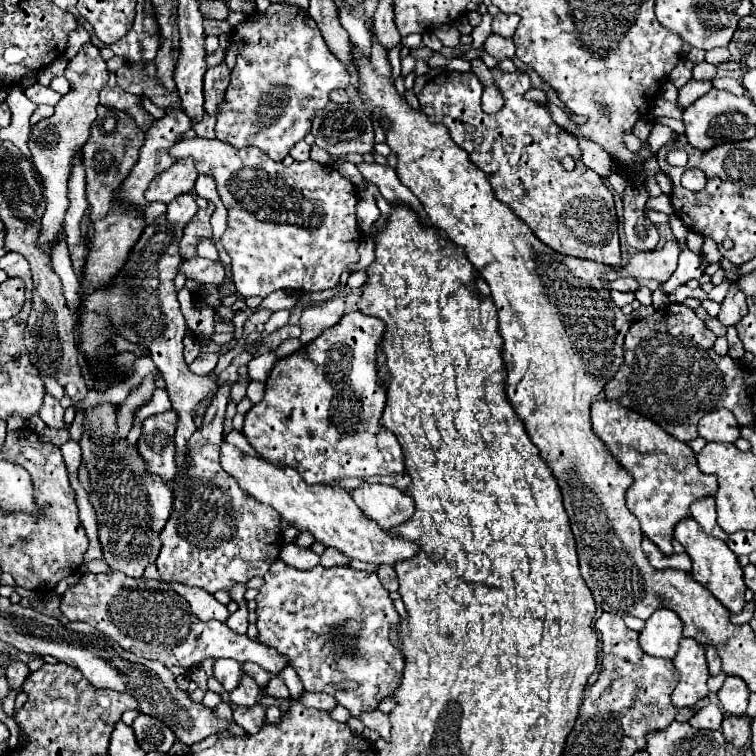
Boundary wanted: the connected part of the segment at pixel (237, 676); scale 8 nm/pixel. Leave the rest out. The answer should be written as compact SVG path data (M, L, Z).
M217 658L215 666L213 666L213 676L223 684L223 688L227 692L233 692L239 682L241 682L241 664L237 660L225 660L225 658Z

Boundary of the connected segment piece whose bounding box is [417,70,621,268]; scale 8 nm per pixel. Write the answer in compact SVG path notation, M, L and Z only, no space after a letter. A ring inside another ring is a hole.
M443 70L439 76L435 76L433 80L425 84L423 92L417 98L419 98L419 108L433 122L445 124L451 132L453 142L469 154L471 164L475 164L479 170L485 172L495 192L495 198L503 202L505 206L509 206L513 214L521 218L543 244L547 244L559 254L587 258L587 260L603 262L603 264L617 268L621 264L621 252L619 252L617 212L613 204L613 194L607 190L603 178L581 162L581 148L579 148L577 136L559 128L551 120L551 114L545 104L525 100L523 94L527 90L531 90L531 80L525 72L521 70L515 70L513 74L501 72L501 94L505 98L505 106L497 114L485 114L481 110L483 84L473 74L459 76L451 70ZM565 156L573 156L577 160L571 172L561 168L561 160Z

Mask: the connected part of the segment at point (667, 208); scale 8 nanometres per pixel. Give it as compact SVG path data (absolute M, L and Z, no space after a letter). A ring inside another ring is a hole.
M661 194L657 198L649 198L647 202L649 208L655 208L659 212L665 212L665 214L673 214L673 208L671 208L671 198L667 194Z

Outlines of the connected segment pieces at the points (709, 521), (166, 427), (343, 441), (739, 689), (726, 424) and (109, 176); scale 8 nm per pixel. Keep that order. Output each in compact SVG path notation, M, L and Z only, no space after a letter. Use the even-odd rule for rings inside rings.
M713 496L695 500L695 502L691 504L691 516L699 522L699 526L701 526L709 536L727 540L727 534L725 534L725 532L719 528L719 524L715 522L717 514L715 514L715 498L713 498Z
M175 410L151 416L143 424L137 448L143 460L149 466L149 472L159 474L167 484L177 474L175 464L175 428L177 428Z
M349 312L319 338L275 362L265 396L245 414L243 426L243 434L261 458L295 468L307 484L405 470L399 442L379 424L385 388L377 380L375 352L383 328L385 324L377 318Z
M727 676L721 690L717 692L717 698L721 702L721 708L727 714L743 716L749 702L749 688L747 684L737 676Z
M725 408L707 412L699 420L699 436L705 438L707 442L735 442L739 434L739 424L731 412Z
M103 104L97 106L97 118L91 124L91 136L83 146L83 166L87 172L87 200L91 204L91 222L101 220L105 212L109 212L113 192L123 184L123 180L135 166L143 140L145 132L127 112Z

